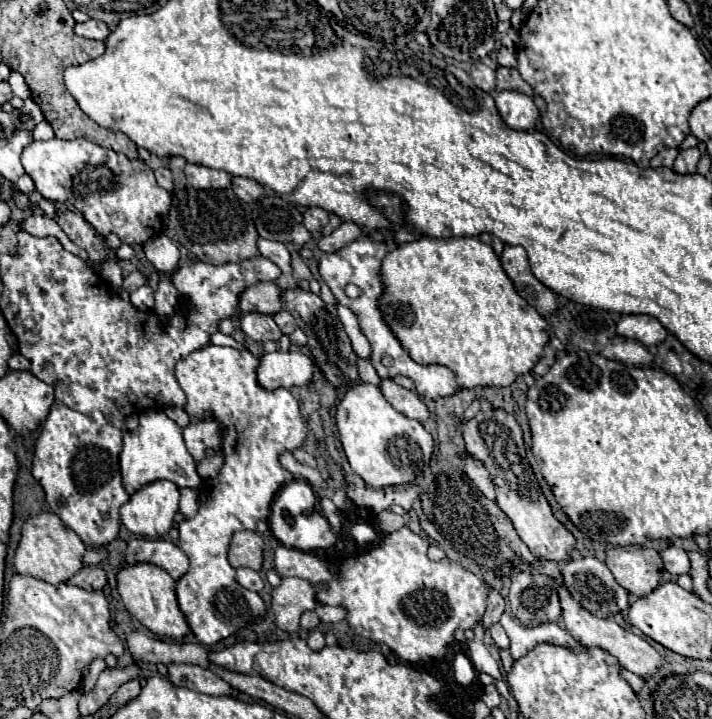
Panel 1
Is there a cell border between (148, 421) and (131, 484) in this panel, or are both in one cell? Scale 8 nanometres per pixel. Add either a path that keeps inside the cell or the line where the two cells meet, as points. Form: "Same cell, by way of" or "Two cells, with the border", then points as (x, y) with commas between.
Same cell, by way of (143, 454), (132, 481)

